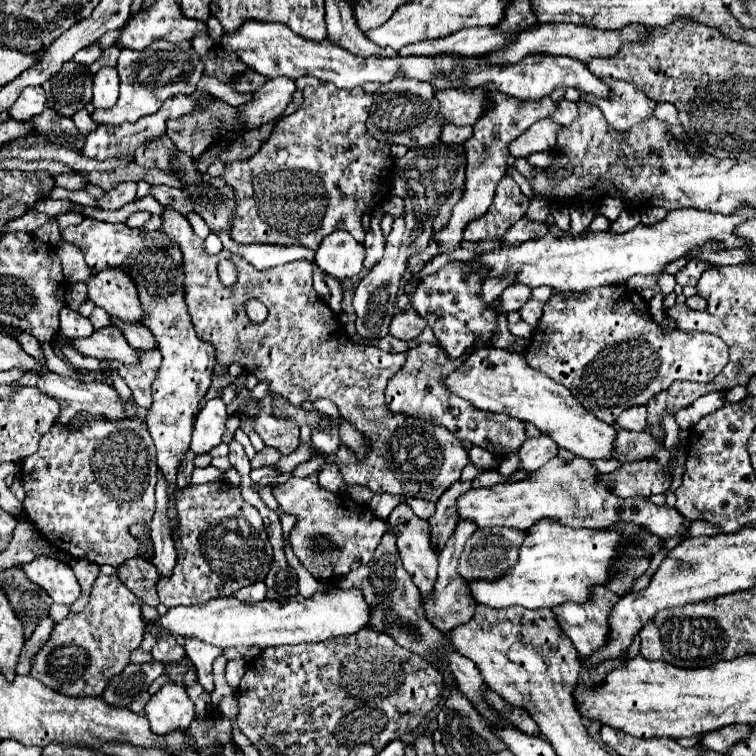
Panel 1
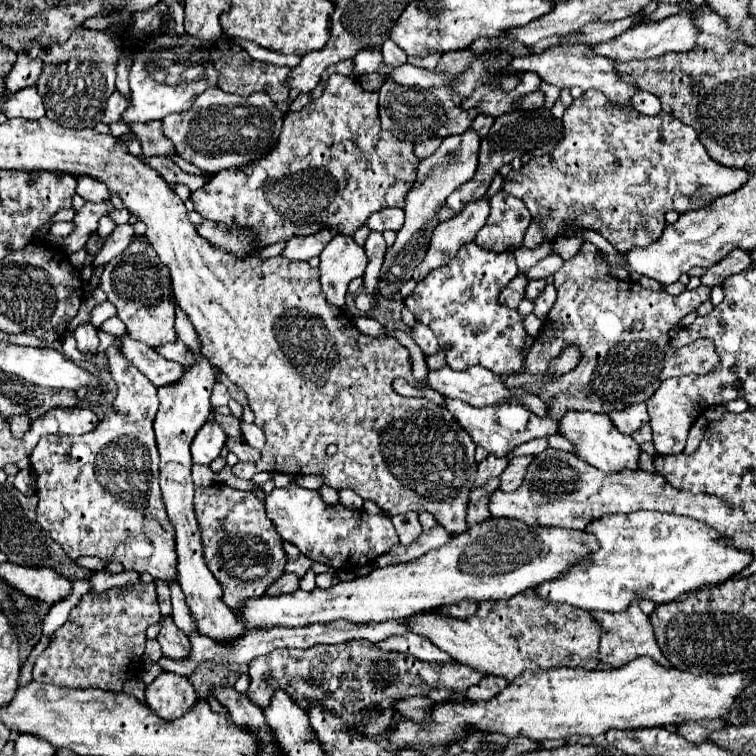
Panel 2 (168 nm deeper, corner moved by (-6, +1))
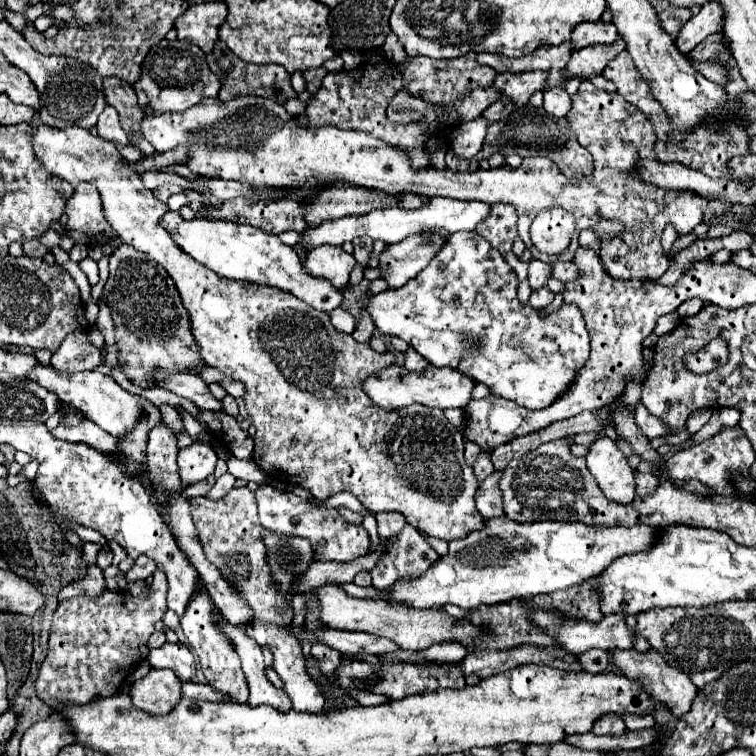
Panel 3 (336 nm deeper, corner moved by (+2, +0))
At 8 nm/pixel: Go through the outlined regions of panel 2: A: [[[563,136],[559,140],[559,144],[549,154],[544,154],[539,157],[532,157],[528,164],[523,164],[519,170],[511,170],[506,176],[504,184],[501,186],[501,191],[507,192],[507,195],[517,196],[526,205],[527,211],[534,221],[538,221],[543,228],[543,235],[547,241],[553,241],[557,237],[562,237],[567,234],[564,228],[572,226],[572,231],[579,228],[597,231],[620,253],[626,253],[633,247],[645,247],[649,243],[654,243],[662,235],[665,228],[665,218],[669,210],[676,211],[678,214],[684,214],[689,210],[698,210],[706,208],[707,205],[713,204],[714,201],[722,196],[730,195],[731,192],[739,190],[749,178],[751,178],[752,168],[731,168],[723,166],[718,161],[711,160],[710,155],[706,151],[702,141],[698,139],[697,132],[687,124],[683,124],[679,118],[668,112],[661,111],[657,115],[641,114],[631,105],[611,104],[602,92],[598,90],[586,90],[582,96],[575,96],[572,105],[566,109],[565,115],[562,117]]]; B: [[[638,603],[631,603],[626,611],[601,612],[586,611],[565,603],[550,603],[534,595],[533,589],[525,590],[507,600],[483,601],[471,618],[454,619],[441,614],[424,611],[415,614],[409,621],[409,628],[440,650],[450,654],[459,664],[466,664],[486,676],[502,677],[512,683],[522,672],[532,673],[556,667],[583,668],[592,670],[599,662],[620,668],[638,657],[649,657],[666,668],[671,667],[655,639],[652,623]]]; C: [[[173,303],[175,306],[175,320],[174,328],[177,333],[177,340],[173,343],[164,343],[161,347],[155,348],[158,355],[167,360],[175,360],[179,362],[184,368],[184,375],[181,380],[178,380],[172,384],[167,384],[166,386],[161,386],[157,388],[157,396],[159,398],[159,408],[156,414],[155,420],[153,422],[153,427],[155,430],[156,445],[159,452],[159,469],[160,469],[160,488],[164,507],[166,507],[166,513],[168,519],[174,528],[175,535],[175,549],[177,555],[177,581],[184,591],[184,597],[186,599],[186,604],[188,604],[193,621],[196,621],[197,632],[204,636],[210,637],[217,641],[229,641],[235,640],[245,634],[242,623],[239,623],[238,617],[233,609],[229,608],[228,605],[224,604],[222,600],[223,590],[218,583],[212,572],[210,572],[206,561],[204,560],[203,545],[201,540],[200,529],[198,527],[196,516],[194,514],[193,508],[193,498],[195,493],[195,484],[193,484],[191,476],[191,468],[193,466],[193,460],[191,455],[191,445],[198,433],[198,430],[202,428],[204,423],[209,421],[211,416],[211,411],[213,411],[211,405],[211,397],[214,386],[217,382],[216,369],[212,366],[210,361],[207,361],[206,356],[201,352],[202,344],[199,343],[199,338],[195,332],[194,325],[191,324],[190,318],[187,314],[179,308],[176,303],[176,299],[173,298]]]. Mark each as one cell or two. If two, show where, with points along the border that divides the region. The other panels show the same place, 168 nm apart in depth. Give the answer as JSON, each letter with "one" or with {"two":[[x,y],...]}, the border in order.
{"A":"one","B":{"two":[[589,611],[589,615],[600,629],[596,655],[599,661]]},"C":{"two":[[177,339],[195,358],[185,367]]}}

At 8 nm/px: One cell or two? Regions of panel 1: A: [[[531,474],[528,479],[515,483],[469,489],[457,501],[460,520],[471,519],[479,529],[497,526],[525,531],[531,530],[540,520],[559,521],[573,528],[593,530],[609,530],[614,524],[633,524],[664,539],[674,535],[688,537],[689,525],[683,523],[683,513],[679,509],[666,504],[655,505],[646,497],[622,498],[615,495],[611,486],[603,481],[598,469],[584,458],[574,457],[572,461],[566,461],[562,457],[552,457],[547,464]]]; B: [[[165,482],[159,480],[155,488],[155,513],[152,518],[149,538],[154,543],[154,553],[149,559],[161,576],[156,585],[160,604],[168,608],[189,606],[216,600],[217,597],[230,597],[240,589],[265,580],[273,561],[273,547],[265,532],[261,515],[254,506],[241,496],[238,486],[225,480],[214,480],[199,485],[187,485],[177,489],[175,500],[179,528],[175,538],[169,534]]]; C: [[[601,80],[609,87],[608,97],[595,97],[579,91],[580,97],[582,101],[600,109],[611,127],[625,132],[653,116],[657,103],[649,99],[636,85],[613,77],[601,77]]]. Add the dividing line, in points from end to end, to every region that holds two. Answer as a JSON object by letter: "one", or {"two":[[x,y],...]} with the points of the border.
{"A":"one","B":{"two":[[173,538],[176,562],[171,574],[168,577],[161,578]]},"C":"one"}

